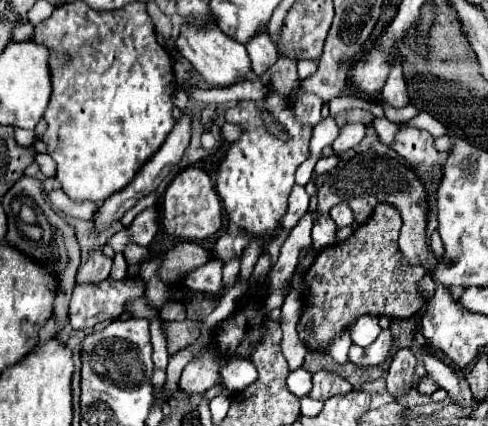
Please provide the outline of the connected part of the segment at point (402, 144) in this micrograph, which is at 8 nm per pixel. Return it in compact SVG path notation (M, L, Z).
M404 127L396 133L390 147L398 155L408 159L412 165L416 165L422 181L428 181L432 185L430 191L436 193L436 187L440 181L434 179L434 169L442 167L442 163L446 161L446 153L438 153L434 149L434 137L428 131Z

